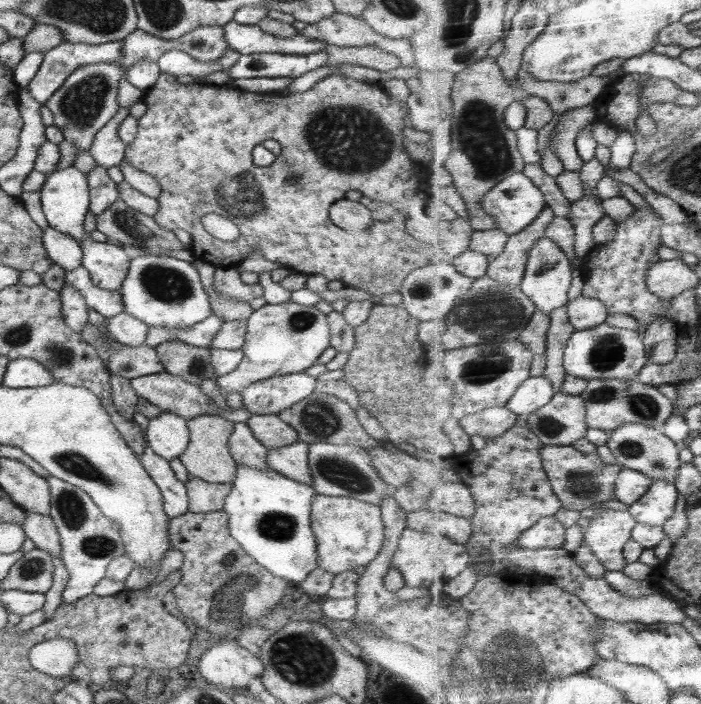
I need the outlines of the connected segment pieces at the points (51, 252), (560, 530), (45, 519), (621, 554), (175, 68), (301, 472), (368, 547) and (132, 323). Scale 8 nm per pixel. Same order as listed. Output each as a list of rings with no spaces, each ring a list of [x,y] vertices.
[[[48,225],[43,229],[43,248],[48,257],[64,268],[66,274],[72,274],[81,269],[83,251],[81,244],[70,234],[63,234]]]
[[[558,515],[542,518],[537,526],[526,532],[518,540],[518,547],[523,548],[562,548],[566,546],[568,527]]]
[[[26,511],[25,517],[26,521],[21,526],[25,536],[30,538],[39,549],[54,557],[61,557],[59,532],[56,530],[52,517]]]
[[[602,509],[589,513],[593,518],[590,529],[584,537],[586,544],[609,570],[624,570],[626,562],[625,546],[633,538],[638,520],[630,509]]]
[[[182,50],[163,52],[157,63],[162,73],[168,73],[177,78],[193,74],[197,82],[201,82],[208,74],[214,72],[210,67],[211,62],[200,62]]]
[[[303,442],[290,443],[267,451],[268,467],[294,481],[312,485],[307,459],[307,447]]]
[[[316,493],[311,502],[311,527],[318,545],[318,566],[340,574],[370,564],[385,541],[381,509],[357,498]]]
[[[125,311],[108,319],[108,332],[121,344],[139,347],[145,344],[148,325]]]

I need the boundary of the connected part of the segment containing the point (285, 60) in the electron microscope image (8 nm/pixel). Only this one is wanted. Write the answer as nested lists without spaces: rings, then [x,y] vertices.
[[[325,51],[314,54],[278,54],[260,52],[241,54],[238,61],[228,70],[234,78],[296,78],[328,63]]]

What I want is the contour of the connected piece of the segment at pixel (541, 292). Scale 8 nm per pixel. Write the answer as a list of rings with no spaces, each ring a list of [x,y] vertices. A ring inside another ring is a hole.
[[[542,238],[541,242],[530,254],[529,270],[526,274],[526,281],[521,285],[525,294],[537,305],[538,310],[547,314],[554,313],[554,310],[569,305],[568,292],[572,288],[575,266],[569,255],[562,249],[562,246],[552,238]]]

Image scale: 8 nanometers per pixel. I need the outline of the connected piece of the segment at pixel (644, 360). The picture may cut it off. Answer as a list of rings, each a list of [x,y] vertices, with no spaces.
[[[602,323],[596,329],[576,331],[566,347],[565,364],[568,375],[593,380],[638,379],[649,363],[645,339],[636,330]]]

